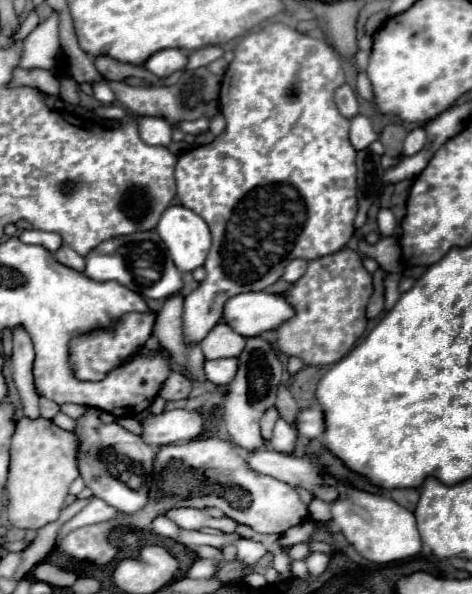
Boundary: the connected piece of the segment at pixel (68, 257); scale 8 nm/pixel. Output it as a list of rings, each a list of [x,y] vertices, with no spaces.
[[[62,244],[56,252],[54,252],[54,258],[60,262],[60,264],[64,264],[64,266],[68,266],[68,268],[74,268],[74,270],[78,270],[78,272],[82,272],[84,270],[84,258],[80,256],[80,254],[76,254],[70,246],[66,246],[66,244]]]

